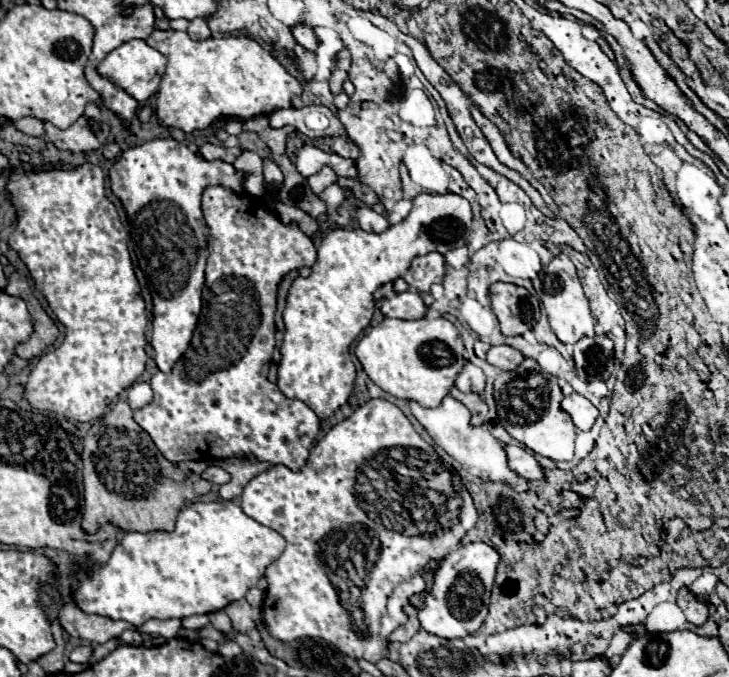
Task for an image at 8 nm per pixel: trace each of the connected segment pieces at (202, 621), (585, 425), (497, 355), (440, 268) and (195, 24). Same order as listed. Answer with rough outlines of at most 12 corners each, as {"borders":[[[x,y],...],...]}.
{"borders":[[[190,616],[182,620],[188,630],[200,630],[210,620],[204,616]],[[576,392],[560,404],[578,430],[590,430],[596,406]],[[492,346],[486,362],[502,372],[516,370],[524,356],[510,346]],[[416,256],[404,280],[414,290],[428,292],[442,282],[444,256]],[[194,18],[186,32],[192,40],[210,38],[204,18]]]}

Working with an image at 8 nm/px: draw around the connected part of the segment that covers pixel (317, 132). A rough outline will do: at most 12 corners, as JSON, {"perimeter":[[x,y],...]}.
{"perimeter":[[323,105],[276,110],[270,128],[292,124],[310,140],[344,136]]}

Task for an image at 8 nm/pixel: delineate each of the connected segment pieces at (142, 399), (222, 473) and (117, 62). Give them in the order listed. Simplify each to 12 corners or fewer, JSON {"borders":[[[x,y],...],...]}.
{"borders":[[[146,382],[128,388],[128,404],[136,410],[152,400],[152,388]],[[208,466],[204,480],[226,484],[230,474],[220,466]],[[144,40],[112,50],[96,72],[146,102],[166,58]]]}

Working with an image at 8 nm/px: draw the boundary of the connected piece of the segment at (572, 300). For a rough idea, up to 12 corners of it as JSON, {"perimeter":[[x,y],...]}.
{"perimeter":[[558,254],[534,280],[562,344],[594,336],[576,268]]}

